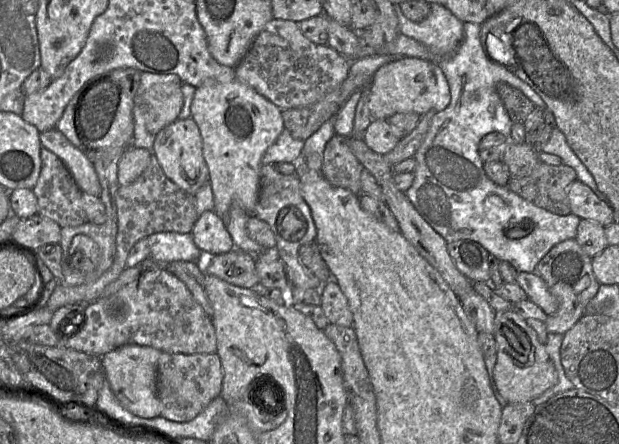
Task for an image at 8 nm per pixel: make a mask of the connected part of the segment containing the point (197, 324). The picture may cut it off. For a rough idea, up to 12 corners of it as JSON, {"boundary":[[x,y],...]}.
{"boundary":[[151,257],[56,346],[216,353],[211,317]]}

